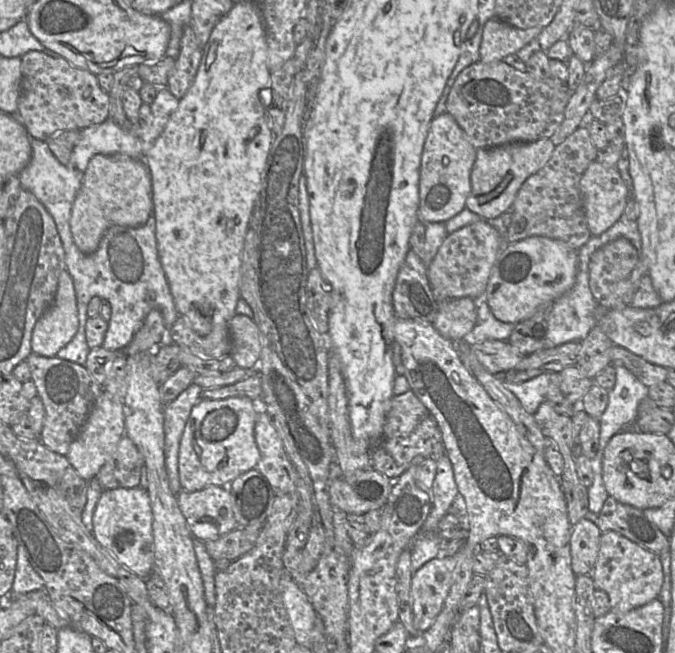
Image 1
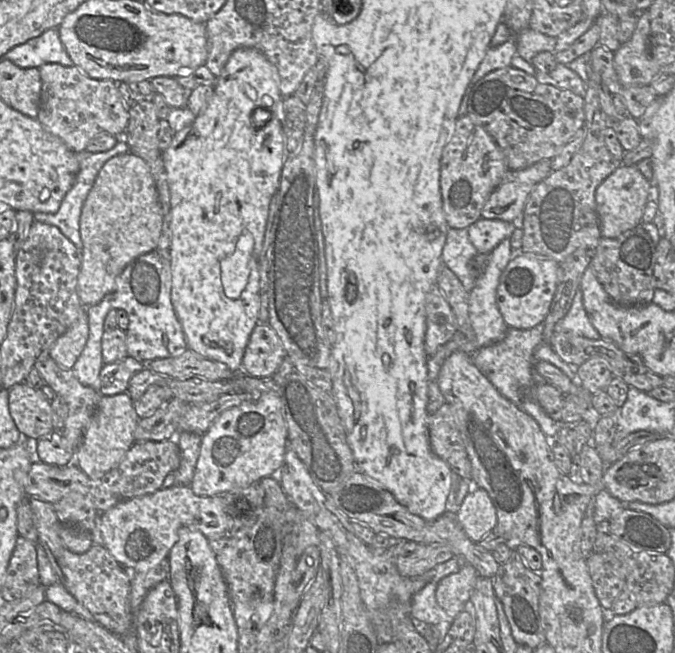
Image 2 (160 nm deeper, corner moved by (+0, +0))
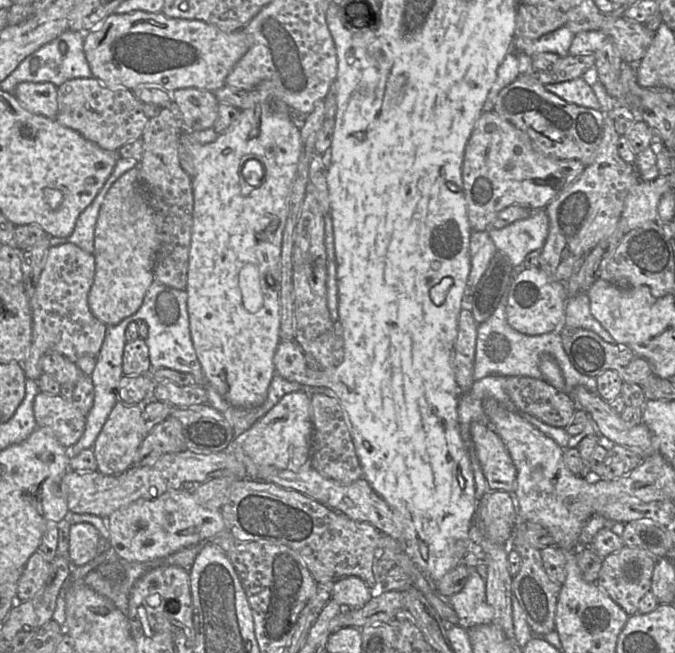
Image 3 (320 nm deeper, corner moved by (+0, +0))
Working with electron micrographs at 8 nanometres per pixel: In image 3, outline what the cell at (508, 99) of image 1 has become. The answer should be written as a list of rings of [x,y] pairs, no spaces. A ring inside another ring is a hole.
[[[518,76],[500,90],[493,111],[525,132],[535,149],[543,155],[579,160],[585,166],[593,163],[597,156],[604,133],[604,112],[567,102],[536,80]]]

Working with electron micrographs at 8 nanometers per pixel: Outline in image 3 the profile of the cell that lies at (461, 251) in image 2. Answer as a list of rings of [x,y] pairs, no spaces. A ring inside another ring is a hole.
[[[472,231],[469,244],[471,268],[467,281],[468,288],[477,285],[496,251],[487,231]]]

